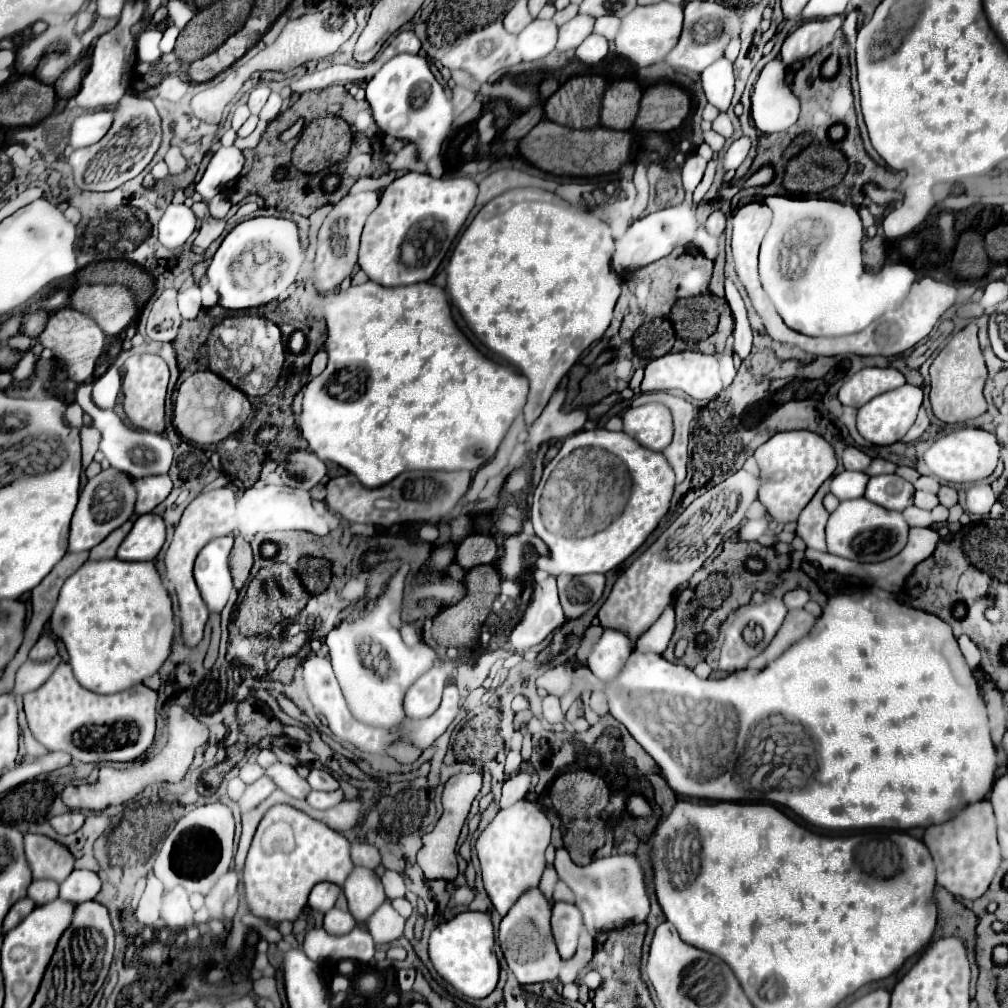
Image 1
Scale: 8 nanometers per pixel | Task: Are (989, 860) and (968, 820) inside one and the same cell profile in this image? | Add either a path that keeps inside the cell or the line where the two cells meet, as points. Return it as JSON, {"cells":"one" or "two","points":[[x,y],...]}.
{"cells":"one","points":[[982,840]]}

